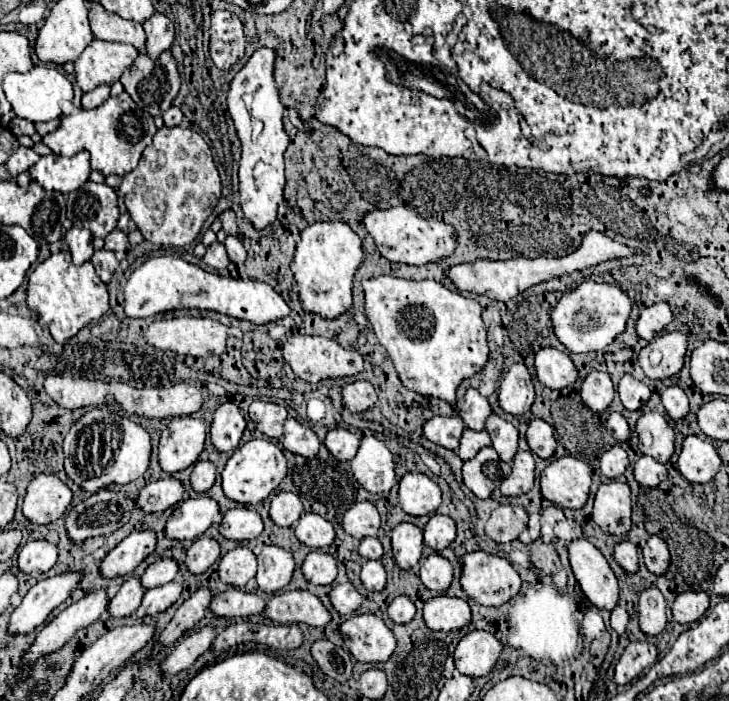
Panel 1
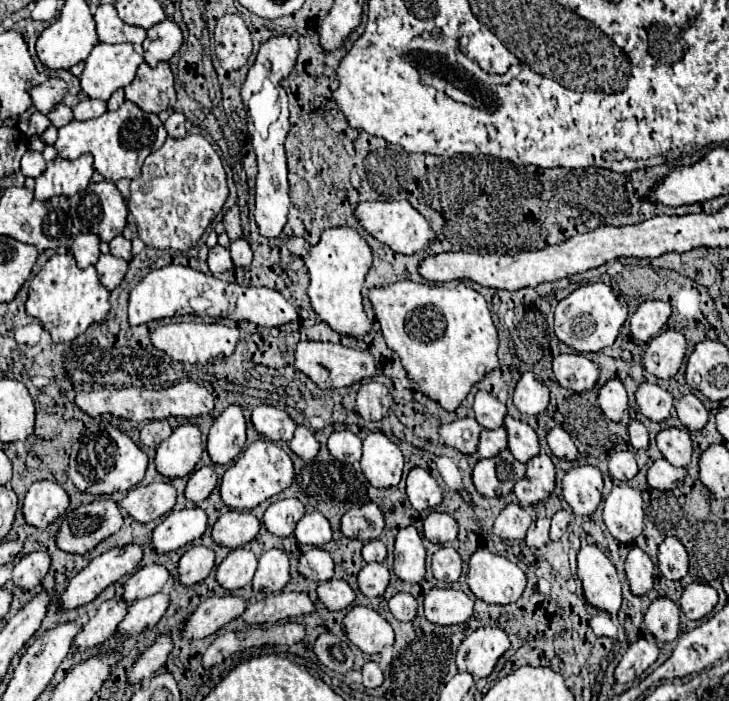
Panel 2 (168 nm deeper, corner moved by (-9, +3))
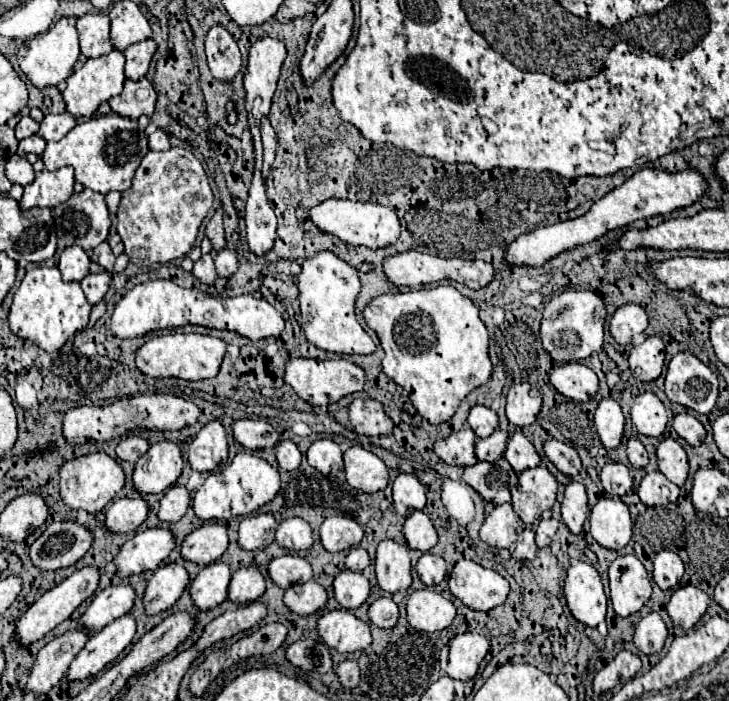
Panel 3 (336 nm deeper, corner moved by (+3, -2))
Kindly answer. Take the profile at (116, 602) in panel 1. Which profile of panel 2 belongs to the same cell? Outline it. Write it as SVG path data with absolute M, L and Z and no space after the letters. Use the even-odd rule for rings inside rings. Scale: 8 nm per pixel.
M120 595L104 601L100 605L100 609L96 611L96 615L92 619L88 619L88 623L84 625L80 635L76 635L74 645L80 651L102 645L110 635L116 633L120 621L128 613L128 607L130 607L130 603L126 603Z

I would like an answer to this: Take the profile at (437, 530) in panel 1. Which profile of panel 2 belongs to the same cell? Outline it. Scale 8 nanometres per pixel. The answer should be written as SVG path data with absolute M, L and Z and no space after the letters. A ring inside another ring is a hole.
M432 511L424 521L424 537L436 545L454 541L458 535L458 523L448 513Z

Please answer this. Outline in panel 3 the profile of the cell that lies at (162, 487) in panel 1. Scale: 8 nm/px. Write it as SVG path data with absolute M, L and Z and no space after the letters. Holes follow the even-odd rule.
M120 498L106 512L106 528L112 534L134 532L148 516L148 504L142 498Z

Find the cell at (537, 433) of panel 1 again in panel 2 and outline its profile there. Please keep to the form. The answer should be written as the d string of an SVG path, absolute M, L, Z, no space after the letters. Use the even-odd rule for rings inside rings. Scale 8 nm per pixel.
M556 425L554 429L548 431L546 441L548 441L548 447L552 449L552 453L554 453L558 459L574 461L574 459L578 457L578 449L576 449L576 445L572 443L570 435L568 435L560 425Z

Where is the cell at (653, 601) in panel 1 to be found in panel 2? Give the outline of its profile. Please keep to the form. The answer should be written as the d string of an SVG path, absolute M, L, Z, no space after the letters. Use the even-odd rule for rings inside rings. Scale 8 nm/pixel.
M658 597L648 607L644 623L658 641L674 641L678 637L678 615L680 609L674 601L668 597Z

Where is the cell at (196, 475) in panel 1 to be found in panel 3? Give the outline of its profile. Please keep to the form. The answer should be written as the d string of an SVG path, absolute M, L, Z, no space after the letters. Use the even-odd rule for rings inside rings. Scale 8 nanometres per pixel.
M172 486L164 492L160 506L158 506L158 512L156 512L156 518L162 524L174 524L186 514L188 506L190 506L188 490L184 486Z

